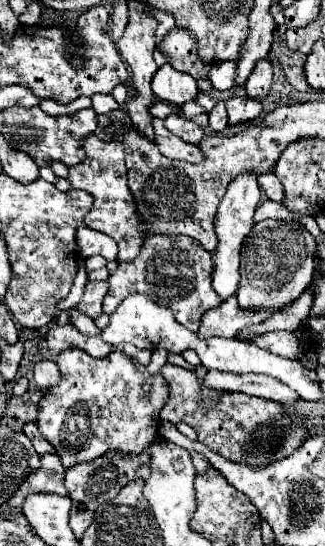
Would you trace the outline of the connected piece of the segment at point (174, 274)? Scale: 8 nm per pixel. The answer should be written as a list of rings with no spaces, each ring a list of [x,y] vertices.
[[[150,235],[144,239],[144,245],[138,257],[130,263],[118,263],[118,271],[108,277],[110,289],[104,297],[104,313],[112,315],[114,309],[128,297],[132,291],[146,293],[162,305],[174,309],[174,317],[190,331],[198,331],[202,313],[218,307],[222,299],[212,289],[212,257],[210,253],[194,239],[186,235]]]

